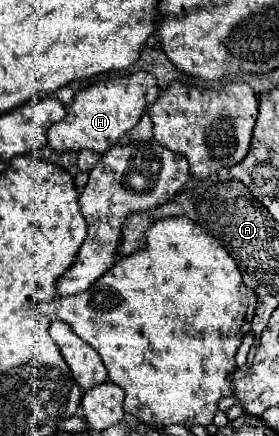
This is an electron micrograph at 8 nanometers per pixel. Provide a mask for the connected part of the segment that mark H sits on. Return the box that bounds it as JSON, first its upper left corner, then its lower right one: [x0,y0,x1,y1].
[48,72,158,154]

